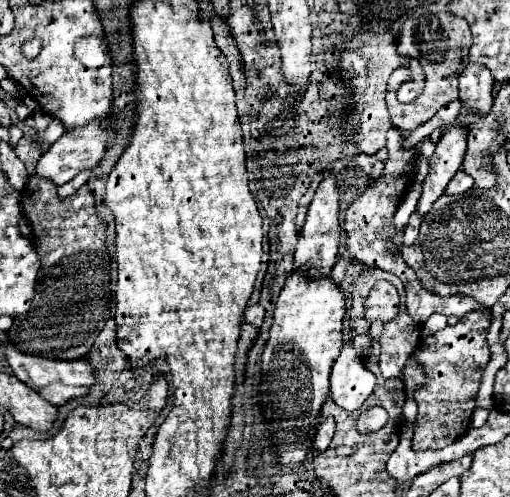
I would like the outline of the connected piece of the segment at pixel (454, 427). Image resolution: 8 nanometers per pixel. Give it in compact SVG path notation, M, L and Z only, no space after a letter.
M476 311L466 313L454 327L446 327L430 337L424 337L414 351L414 359L426 375L426 383L414 393L418 403L416 433L412 439L414 451L444 449L472 427L472 413L476 409L480 379L490 361L490 349L486 343L488 327L488 315Z

